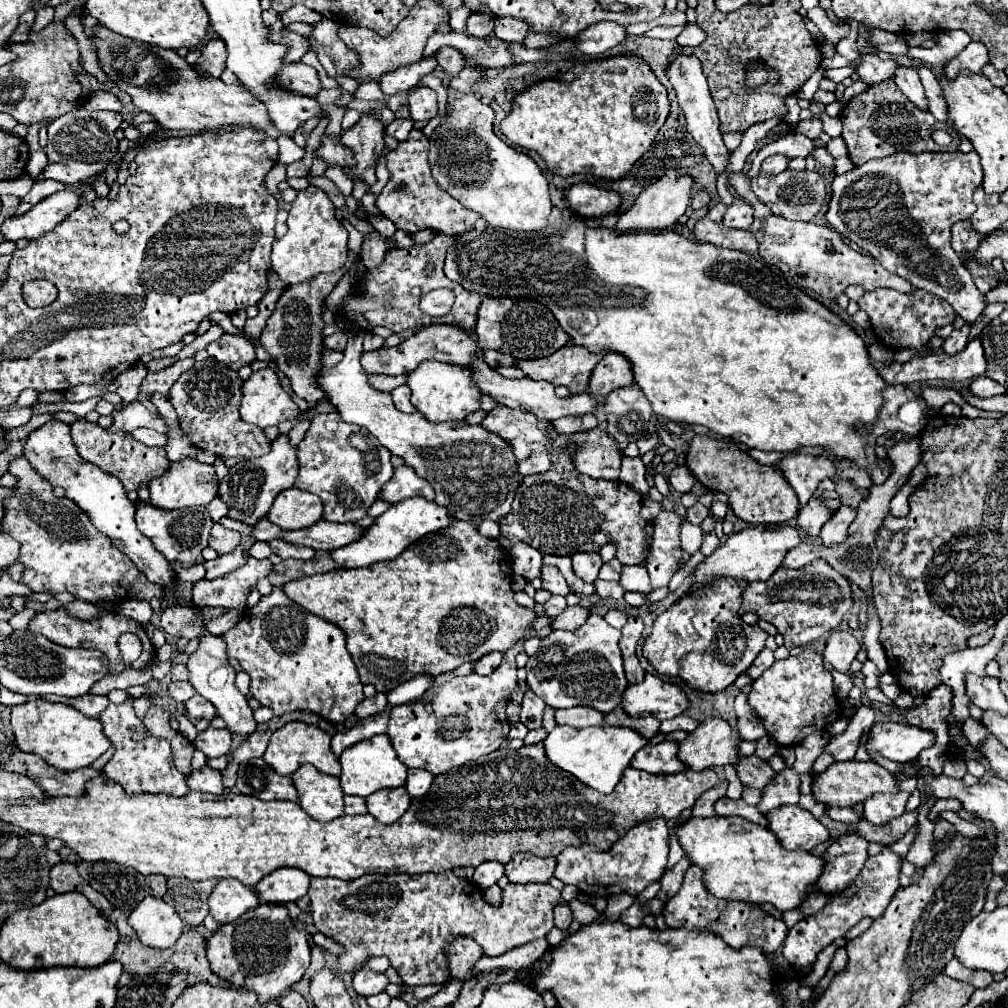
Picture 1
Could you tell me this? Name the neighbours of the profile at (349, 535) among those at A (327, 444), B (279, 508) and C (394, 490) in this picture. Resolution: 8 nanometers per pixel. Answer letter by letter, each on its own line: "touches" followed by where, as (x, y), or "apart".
A: touches (336, 522)
B: touches (302, 528)
C: apart

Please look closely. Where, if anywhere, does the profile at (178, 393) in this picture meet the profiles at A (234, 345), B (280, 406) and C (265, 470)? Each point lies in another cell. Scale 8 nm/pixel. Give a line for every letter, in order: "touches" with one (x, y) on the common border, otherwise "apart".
A: touches (223, 364)
B: touches (239, 413)
C: touches (261, 455)

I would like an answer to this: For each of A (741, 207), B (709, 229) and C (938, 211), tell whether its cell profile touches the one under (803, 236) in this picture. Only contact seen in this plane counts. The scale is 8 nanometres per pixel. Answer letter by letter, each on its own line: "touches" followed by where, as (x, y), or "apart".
A: touches (752, 207)
B: touches (755, 240)
C: touches (873, 258)

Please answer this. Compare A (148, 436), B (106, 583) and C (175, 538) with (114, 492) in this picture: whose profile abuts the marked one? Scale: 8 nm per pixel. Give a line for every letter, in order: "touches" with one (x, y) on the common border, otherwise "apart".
A: apart
B: touches (114, 544)
C: touches (148, 539)

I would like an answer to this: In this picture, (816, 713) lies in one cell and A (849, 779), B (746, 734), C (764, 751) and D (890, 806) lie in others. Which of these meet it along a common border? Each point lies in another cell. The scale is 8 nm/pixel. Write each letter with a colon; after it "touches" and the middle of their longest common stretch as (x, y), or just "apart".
A: apart
B: touches (756, 714)
C: touches (773, 739)
D: apart

